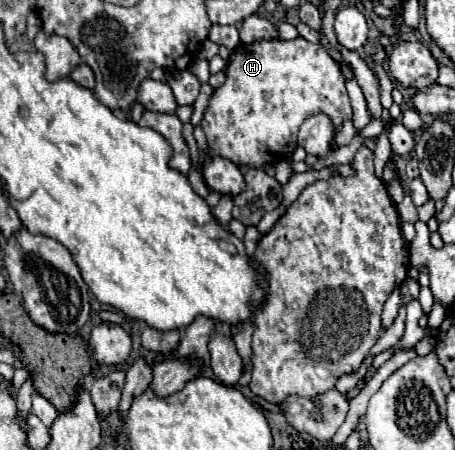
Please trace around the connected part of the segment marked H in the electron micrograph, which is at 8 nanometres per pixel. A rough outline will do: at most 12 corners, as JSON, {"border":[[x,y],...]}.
{"border":[[303,37],[239,45],[207,157],[291,157],[301,123],[351,117],[341,65]]}

